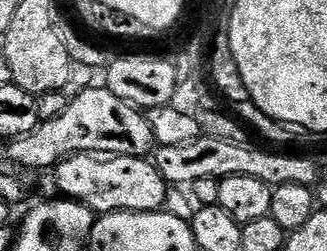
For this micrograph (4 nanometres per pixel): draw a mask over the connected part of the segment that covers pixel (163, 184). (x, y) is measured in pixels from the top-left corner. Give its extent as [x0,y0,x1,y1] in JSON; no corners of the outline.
[55,154,169,216]

